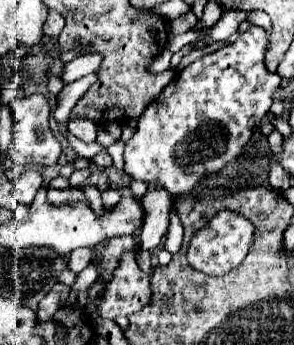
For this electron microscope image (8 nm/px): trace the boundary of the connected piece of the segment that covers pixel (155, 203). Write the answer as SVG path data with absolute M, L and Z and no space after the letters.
M155 188L149 190L141 204L145 208L145 224L141 227L141 249L151 252L155 250L169 228L169 208L173 204L173 196L169 196L167 190Z

